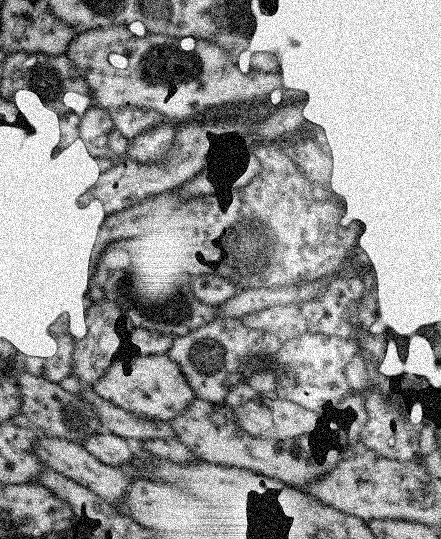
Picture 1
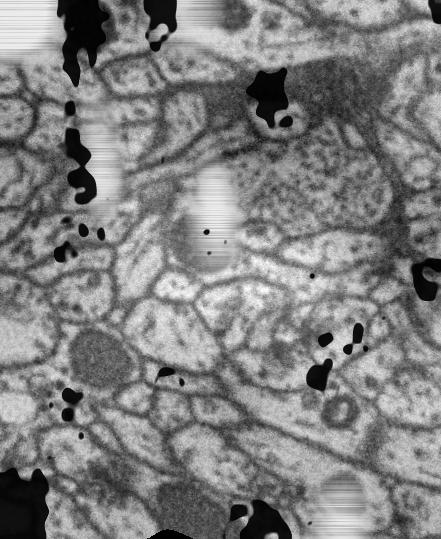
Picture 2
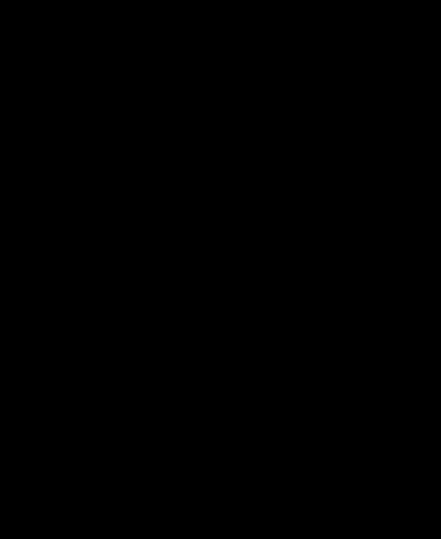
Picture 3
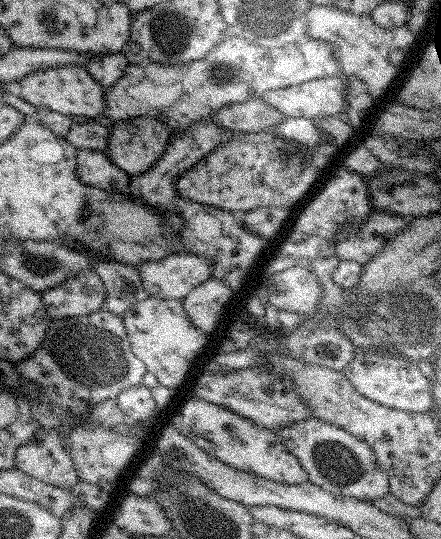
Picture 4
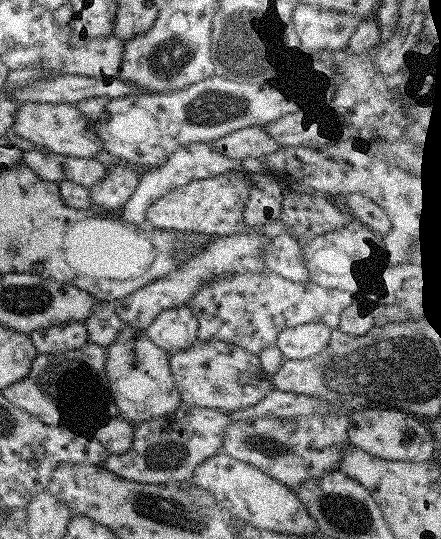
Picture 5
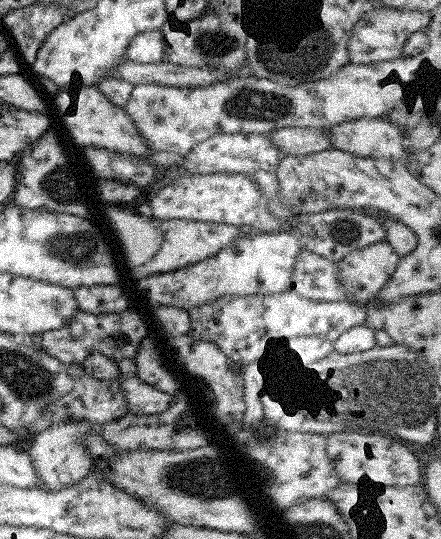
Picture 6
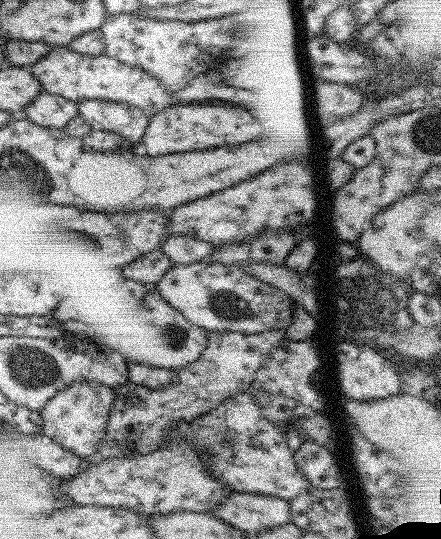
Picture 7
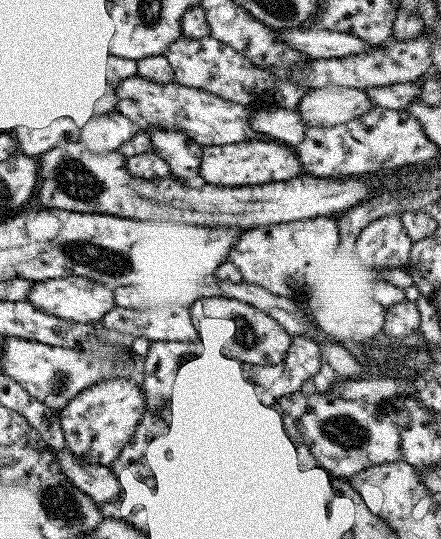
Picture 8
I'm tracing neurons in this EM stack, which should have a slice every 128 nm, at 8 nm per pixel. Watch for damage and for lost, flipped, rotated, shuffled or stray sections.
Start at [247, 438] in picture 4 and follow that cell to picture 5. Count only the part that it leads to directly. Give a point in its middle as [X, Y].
[252, 497]

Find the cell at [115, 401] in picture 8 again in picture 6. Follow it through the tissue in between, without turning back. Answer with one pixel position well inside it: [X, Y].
[58, 454]

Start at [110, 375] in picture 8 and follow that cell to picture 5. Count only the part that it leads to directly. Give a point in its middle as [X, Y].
[29, 454]

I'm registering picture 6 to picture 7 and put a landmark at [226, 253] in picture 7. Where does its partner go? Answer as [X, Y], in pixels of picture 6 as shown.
[204, 328]

